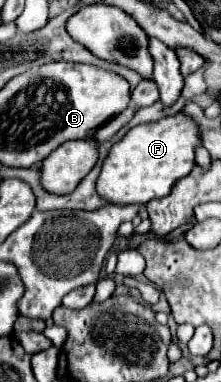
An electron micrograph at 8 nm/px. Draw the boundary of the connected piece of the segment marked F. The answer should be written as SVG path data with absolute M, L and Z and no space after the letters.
M181 113L135 125L121 141L111 147L107 159L103 161L101 175L95 185L97 193L101 195L101 199L115 205L147 203L147 199L137 197L165 197L169 195L175 181L185 177L193 169L197 145L201 145L197 125Z

